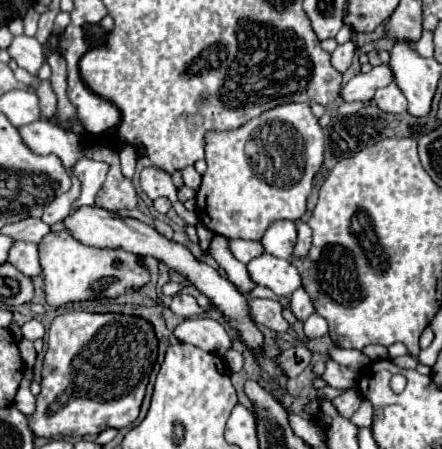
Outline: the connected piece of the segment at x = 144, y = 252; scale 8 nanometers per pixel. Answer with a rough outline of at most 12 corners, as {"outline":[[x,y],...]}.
{"outline":[[101,207],[63,219],[91,247],[155,257],[261,353],[249,299],[185,245]]}

